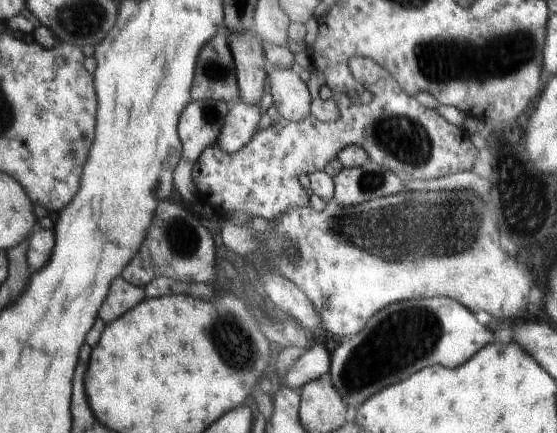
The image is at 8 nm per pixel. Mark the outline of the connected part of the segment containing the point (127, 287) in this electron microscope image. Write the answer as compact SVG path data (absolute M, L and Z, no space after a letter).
M125 277L114 279L112 289L106 299L106 305L102 305L99 317L104 323L110 323L124 315L126 311L136 307L144 299L144 289L130 285L130 281Z

